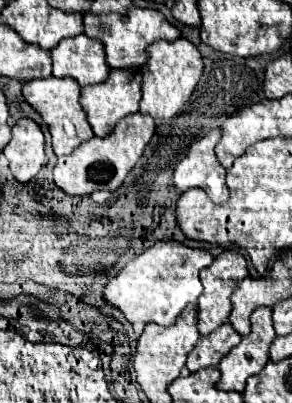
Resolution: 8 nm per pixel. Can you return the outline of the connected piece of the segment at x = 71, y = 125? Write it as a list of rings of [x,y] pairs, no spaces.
[[[56,76],[34,78],[32,82],[24,84],[22,92],[24,92],[26,102],[32,104],[36,112],[40,112],[40,116],[44,118],[44,124],[50,126],[52,148],[58,156],[70,154],[76,146],[80,146],[82,142],[86,142],[94,136],[92,126],[88,124],[88,116],[84,114],[84,108],[80,106],[82,88],[74,78],[56,78]]]

